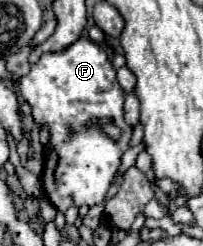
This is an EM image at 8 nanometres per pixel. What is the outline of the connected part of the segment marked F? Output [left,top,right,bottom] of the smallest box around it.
[19,37,131,211]

